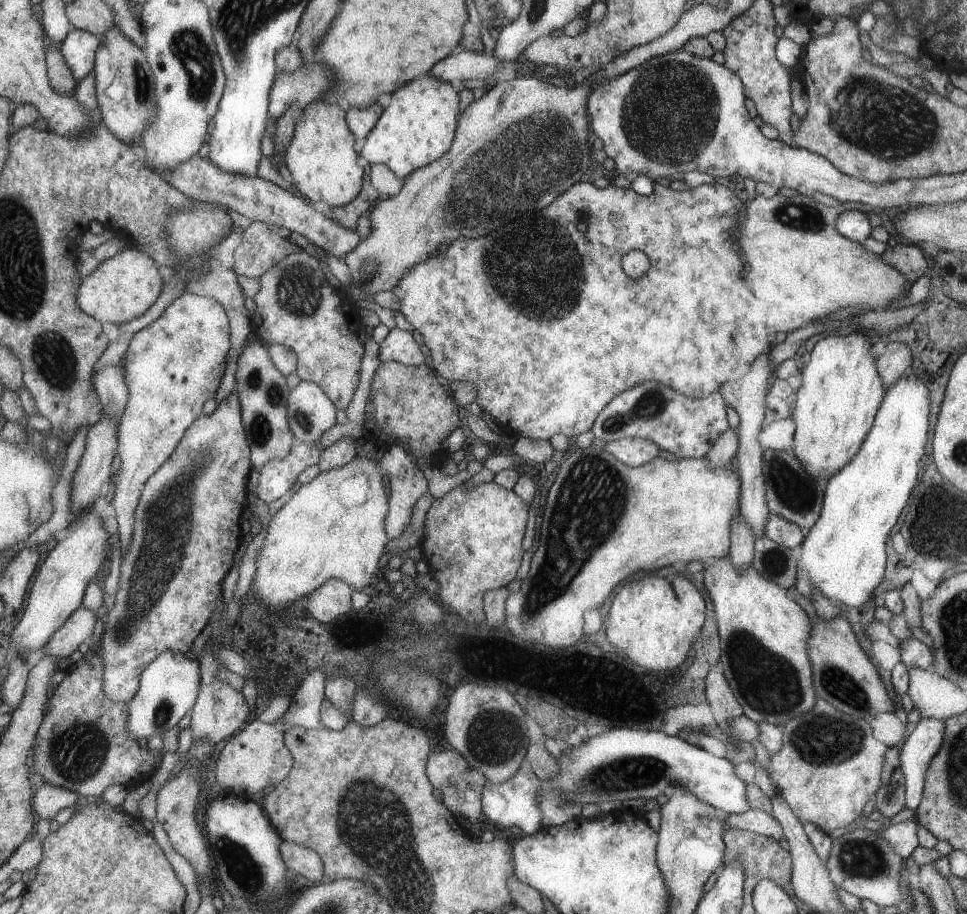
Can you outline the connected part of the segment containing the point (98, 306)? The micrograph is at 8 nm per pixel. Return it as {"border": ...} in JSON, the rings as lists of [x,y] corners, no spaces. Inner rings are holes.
{"border":[[[127,248],[102,262],[93,274],[84,278],[78,302],[88,315],[103,323],[128,323],[151,308],[159,292],[162,292],[161,276],[155,261],[137,249]]]}

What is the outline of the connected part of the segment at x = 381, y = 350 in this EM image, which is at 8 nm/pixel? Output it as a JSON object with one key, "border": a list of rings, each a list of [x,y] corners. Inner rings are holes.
{"border":[[[394,327],[386,334],[385,339],[378,344],[378,360],[381,363],[395,361],[405,366],[423,365],[423,354],[413,340],[411,332]]]}

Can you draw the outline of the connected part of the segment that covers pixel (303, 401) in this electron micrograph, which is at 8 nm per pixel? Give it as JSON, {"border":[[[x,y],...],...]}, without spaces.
{"border":[[[300,381],[291,388],[286,414],[295,441],[315,443],[327,428],[335,425],[335,407],[315,383]]]}

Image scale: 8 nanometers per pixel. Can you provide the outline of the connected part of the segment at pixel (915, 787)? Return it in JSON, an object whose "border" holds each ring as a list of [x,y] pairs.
{"border":[[[921,719],[902,742],[898,759],[904,778],[904,806],[916,810],[924,790],[924,778],[929,761],[940,749],[944,721]]]}

